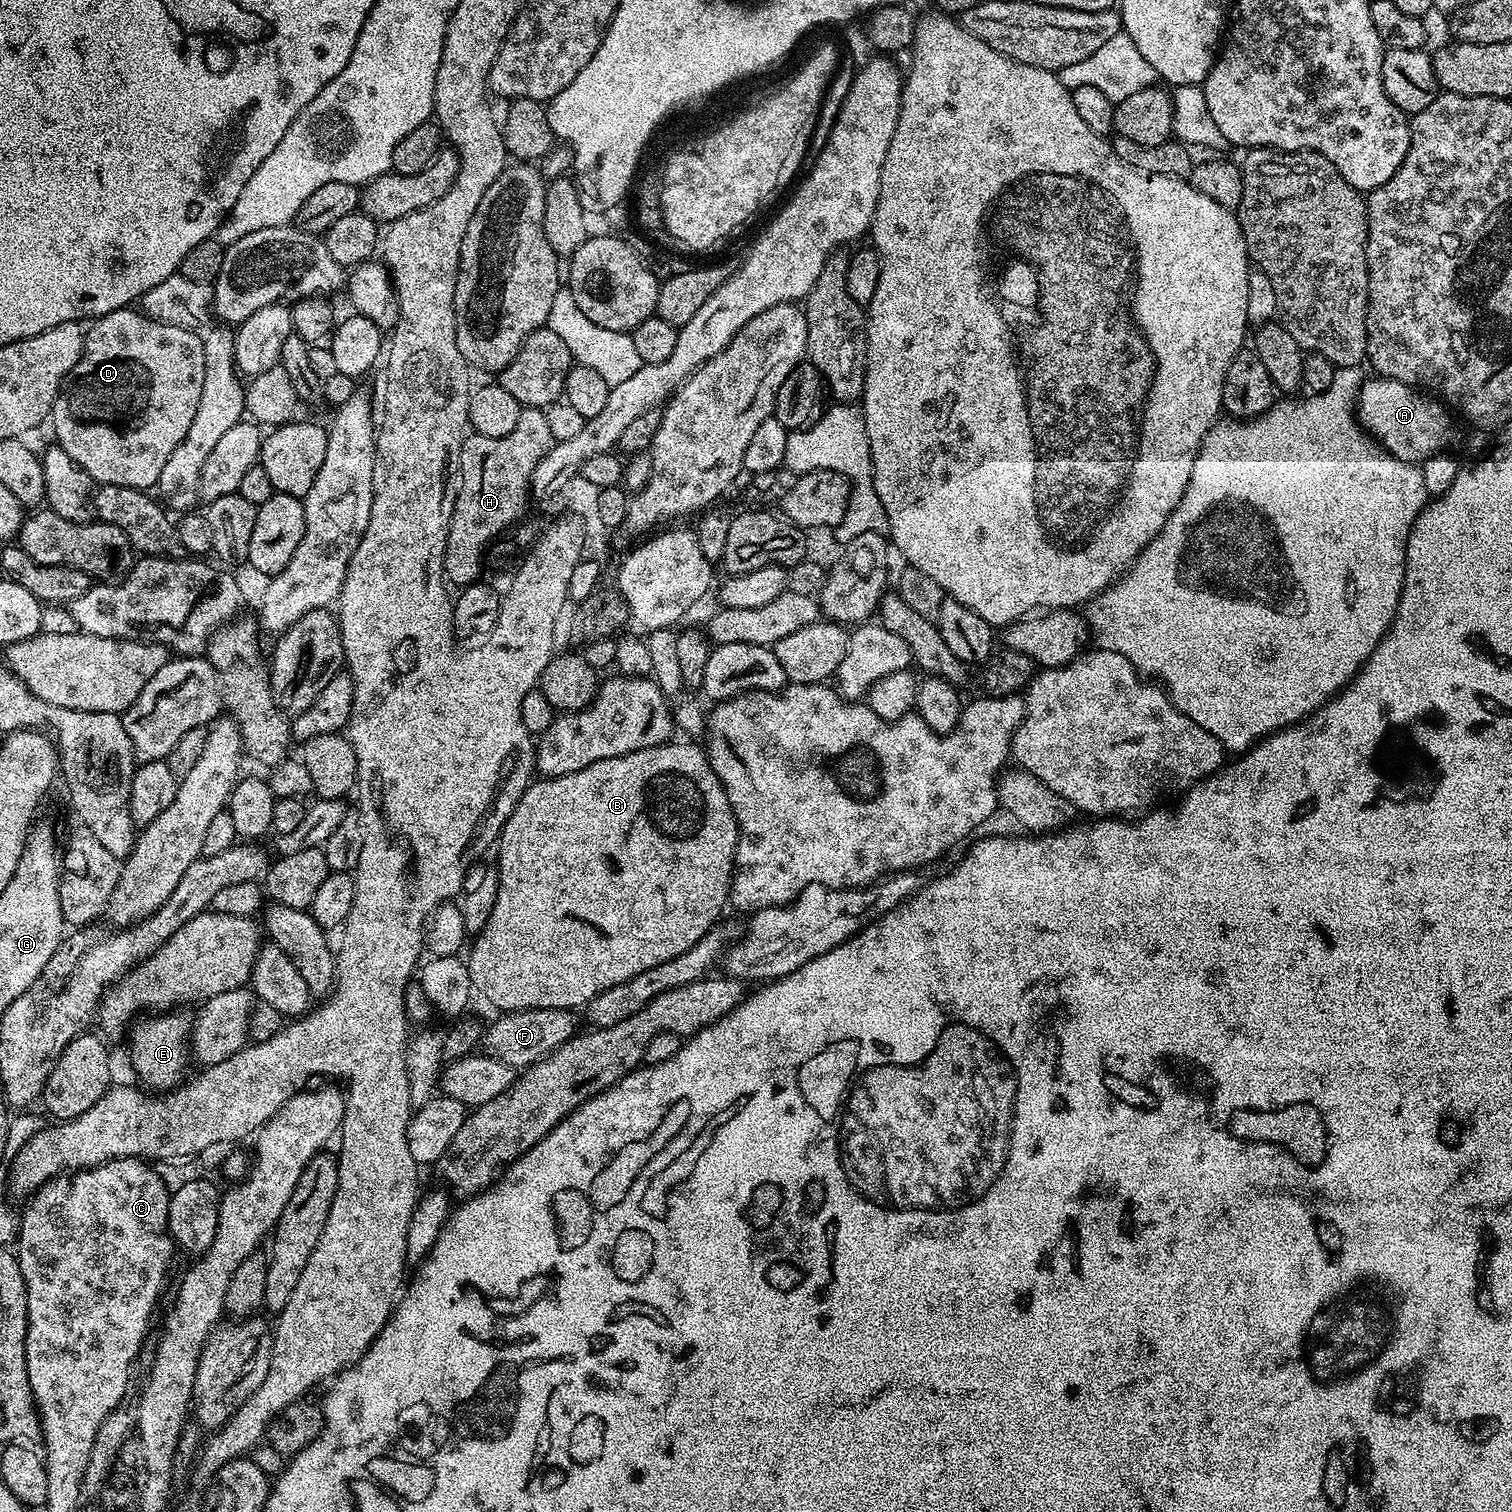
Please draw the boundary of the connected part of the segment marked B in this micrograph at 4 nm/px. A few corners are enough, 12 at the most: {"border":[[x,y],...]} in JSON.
{"border":[[696,742],[533,779],[466,956],[583,1009],[730,904]]}

